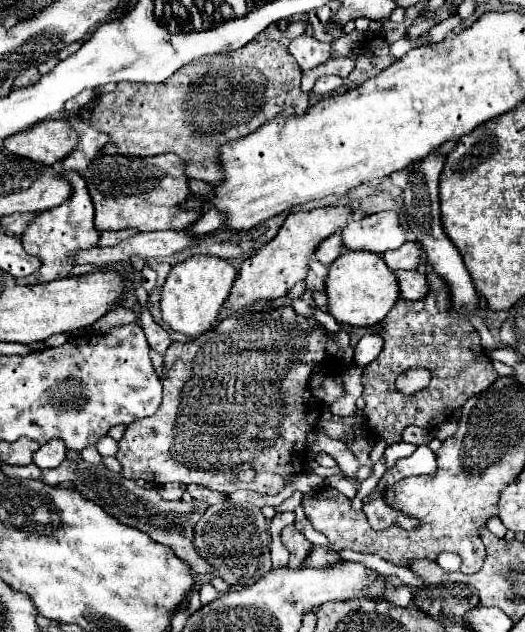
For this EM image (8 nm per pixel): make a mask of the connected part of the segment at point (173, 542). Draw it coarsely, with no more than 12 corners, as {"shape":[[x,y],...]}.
{"shape":[[65,460],[41,480],[77,492],[197,574],[217,574],[193,544],[203,500],[163,500],[103,464]]}

